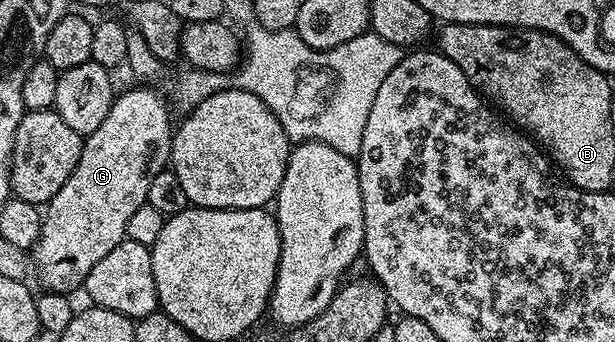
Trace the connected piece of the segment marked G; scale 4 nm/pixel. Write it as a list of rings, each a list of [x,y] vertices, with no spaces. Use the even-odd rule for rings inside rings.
[[[147,87],[116,94],[109,117],[84,138],[81,157],[69,173],[69,181],[57,189],[42,212],[43,228],[33,248],[40,288],[60,293],[80,290],[89,269],[123,242],[129,217],[147,203],[149,184],[171,157],[172,112],[168,100],[163,99]]]

